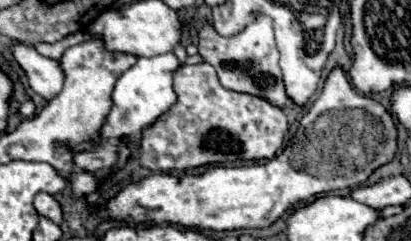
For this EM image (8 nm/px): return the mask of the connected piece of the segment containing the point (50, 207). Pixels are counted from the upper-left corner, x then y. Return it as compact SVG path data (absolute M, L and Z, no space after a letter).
M39 193L39 195L35 197L35 209L37 209L39 215L51 219L55 225L61 223L61 207L59 207L59 203L55 201L53 195L49 195L49 193Z

